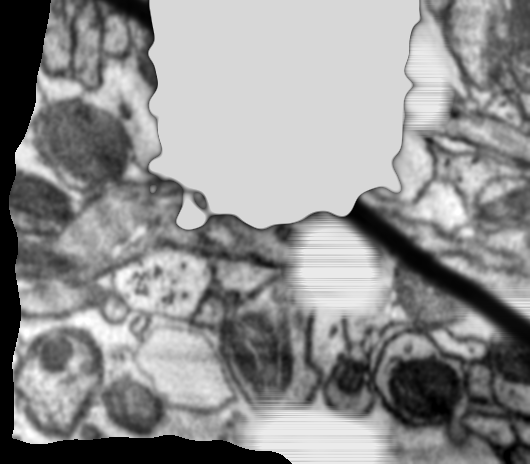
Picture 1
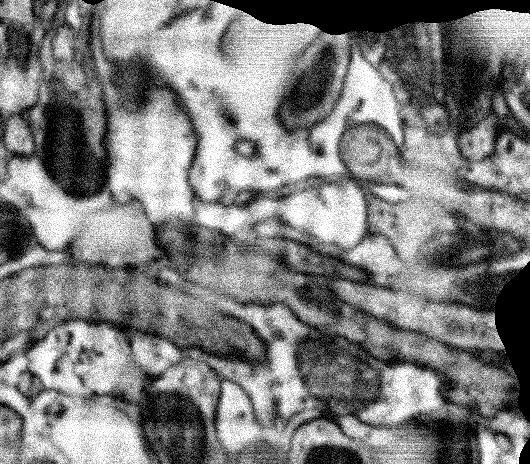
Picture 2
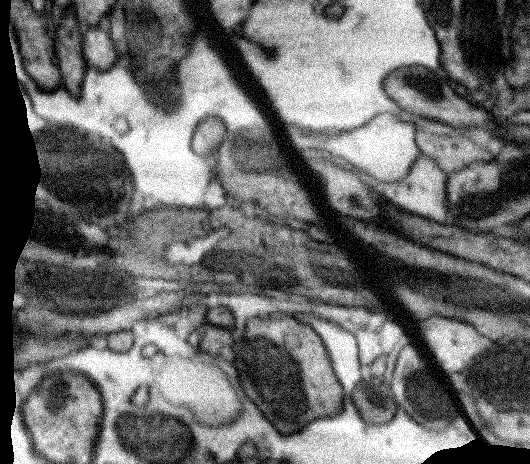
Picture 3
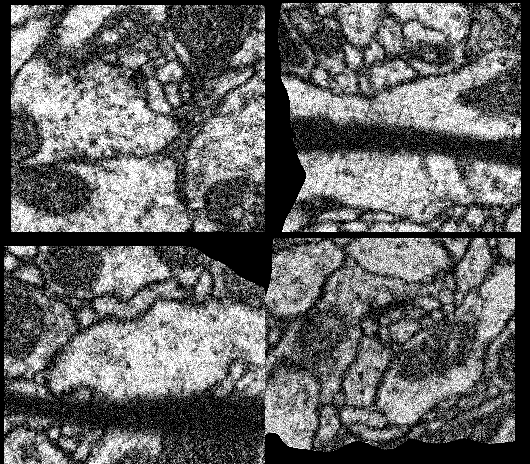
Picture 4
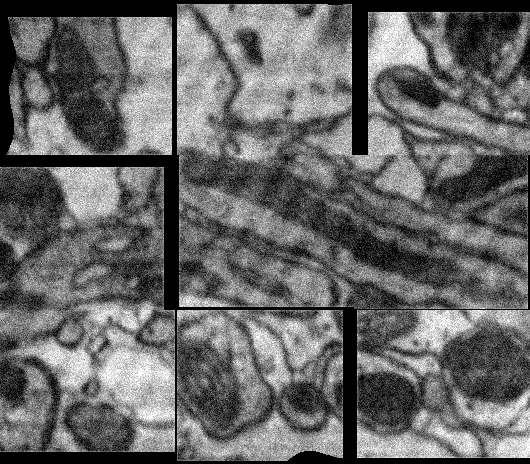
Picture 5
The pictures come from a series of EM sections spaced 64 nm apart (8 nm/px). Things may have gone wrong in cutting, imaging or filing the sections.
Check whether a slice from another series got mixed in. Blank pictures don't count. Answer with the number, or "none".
4

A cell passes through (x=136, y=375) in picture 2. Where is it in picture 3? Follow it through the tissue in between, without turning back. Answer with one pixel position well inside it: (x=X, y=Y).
(x=207, y=339)

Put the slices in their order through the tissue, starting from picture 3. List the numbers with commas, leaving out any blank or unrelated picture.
3, 5, 1, 2

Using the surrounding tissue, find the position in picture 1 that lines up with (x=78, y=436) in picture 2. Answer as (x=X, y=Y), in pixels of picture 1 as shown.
(x=161, y=357)

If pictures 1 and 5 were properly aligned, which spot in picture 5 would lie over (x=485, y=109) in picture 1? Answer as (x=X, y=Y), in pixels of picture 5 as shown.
(x=461, y=96)

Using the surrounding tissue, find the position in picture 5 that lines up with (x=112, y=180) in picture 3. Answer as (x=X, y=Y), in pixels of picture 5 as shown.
(x=43, y=202)

